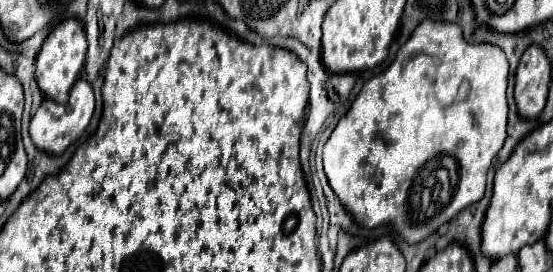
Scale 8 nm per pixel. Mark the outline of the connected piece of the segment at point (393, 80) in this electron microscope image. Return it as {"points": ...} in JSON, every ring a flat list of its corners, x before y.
{"points":[[424,19,424,23,418,23,410,39,398,49,396,59,390,63,390,67,364,83,356,101,352,103,348,113,338,121,336,129,332,131,330,139,324,145,324,173,328,177,330,187,342,201,344,209,352,213,354,221,360,227,368,227,368,229,374,229,380,225,392,227,406,243,420,243,430,233,434,233,440,225,448,223,458,211,480,201,486,189,486,175,492,165,492,159,502,149,506,139,506,115,508,115,506,77,508,77,508,59,500,47,488,45,488,43,464,41,462,29,458,23,444,23,444,21,430,21,430,19]]}

